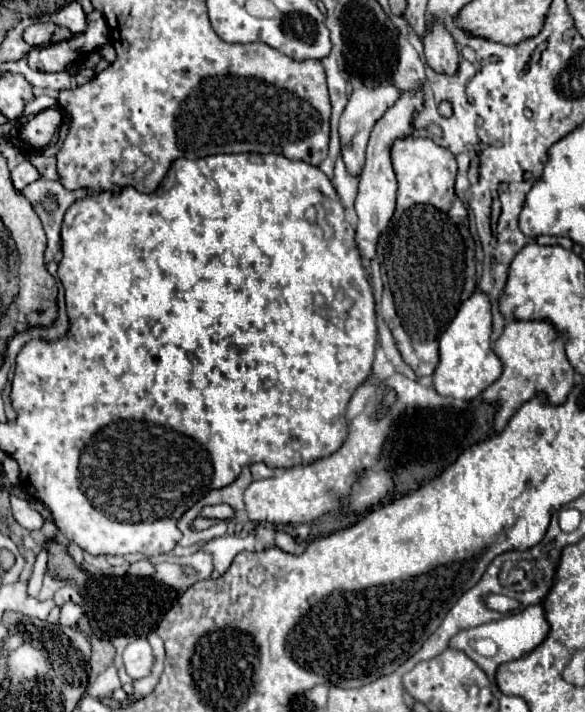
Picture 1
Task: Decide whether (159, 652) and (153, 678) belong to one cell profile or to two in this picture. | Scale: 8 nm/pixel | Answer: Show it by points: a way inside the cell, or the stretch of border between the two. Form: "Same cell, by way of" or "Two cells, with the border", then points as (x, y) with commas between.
Same cell, by way of (154, 677)

